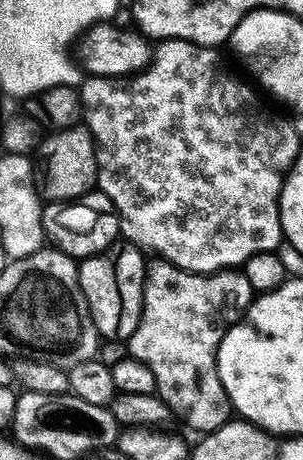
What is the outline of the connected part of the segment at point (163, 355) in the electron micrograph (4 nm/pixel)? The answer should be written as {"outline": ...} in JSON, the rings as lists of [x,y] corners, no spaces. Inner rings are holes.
{"outline":[[[153,260],[148,263],[145,272],[145,291],[143,292],[143,308],[141,309],[141,319],[135,328],[135,332],[127,339],[129,353],[134,358],[138,358],[143,364],[147,364],[147,368],[151,368],[151,372],[155,372],[155,384],[157,385],[156,396],[169,406],[170,411],[174,415],[181,417],[187,425],[193,430],[198,430],[198,435],[204,436],[210,434],[212,430],[217,430],[224,422],[230,421],[231,407],[229,397],[223,388],[223,384],[219,380],[219,372],[217,371],[217,353],[219,352],[219,344],[223,340],[225,331],[230,330],[232,326],[236,326],[238,322],[244,319],[249,305],[253,303],[255,292],[251,288],[251,284],[247,284],[247,276],[240,269],[230,268],[228,270],[216,270],[213,274],[191,274],[189,271],[179,268],[175,264],[164,260]]]}

